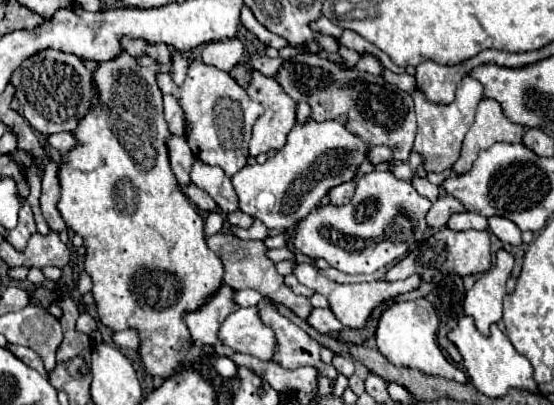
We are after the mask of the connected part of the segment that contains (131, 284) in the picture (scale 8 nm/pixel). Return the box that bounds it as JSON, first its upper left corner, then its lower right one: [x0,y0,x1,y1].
[59,52,223,380]

